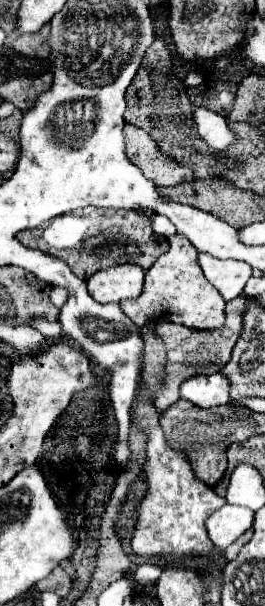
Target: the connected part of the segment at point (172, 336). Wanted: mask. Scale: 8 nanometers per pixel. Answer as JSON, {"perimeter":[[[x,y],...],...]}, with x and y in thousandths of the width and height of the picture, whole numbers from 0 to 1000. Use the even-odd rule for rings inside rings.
{"perimeter":[[[898,488],[853,502],[853,535],[823,545],[725,545],[687,535],[657,531],[596,531],[589,535],[589,551],[619,561],[634,574],[634,597],[626,597],[626,620],[619,620],[619,640],[596,644],[589,650],[589,673],[619,680],[634,670],[649,670],[672,660],[679,634],[740,617],[808,617],[845,607],[845,601],[875,587],[875,574],[913,548],[913,531],[921,531],[921,515],[928,515],[936,492]]]}

